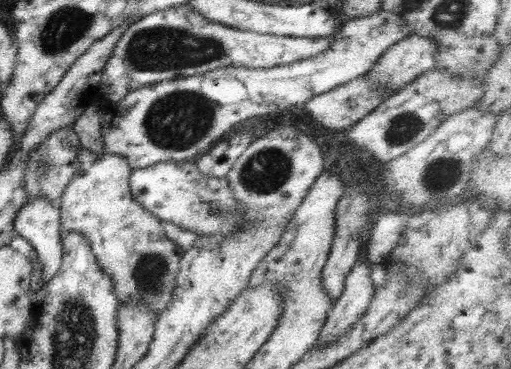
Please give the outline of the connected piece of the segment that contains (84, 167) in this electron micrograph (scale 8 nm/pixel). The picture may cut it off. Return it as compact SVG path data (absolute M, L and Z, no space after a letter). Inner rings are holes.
M82 147L78 152L76 174L71 177L71 182L66 186L61 199L59 220L62 231L80 233L89 241L98 265L101 265L105 274L111 277L120 303L142 300L142 307L153 309L159 316L172 302L182 251L165 236L161 219L146 211L133 198L129 184L131 172L132 169L123 156L108 154L105 151L93 153Z

